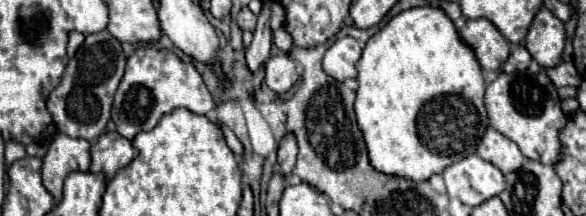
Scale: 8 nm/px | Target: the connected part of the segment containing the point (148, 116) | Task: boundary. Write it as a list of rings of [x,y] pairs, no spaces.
[[[141,46],[127,58],[125,76],[117,88],[111,118],[117,132],[125,138],[135,138],[139,130],[153,130],[165,114],[175,108],[187,108],[195,114],[207,114],[217,104],[209,94],[201,74],[191,62],[183,62],[177,54],[169,50],[157,50],[153,46]]]

